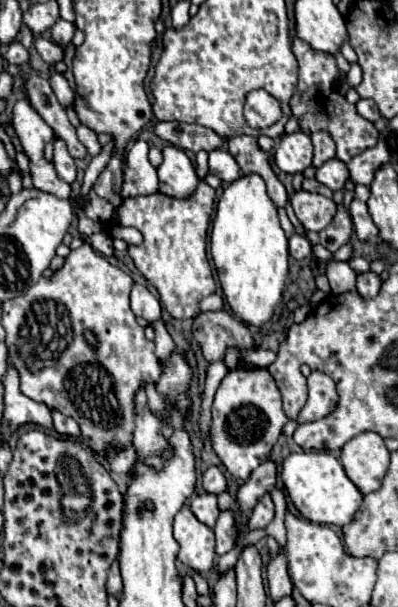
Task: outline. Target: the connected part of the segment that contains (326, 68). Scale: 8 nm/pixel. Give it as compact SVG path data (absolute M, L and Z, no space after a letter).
M298 37L292 39L292 51L300 63L300 75L298 75L297 91L291 97L289 105L292 116L296 117L300 123L300 131L308 135L314 131L330 133L330 137L336 143L336 157L342 159L344 163L350 163L352 157L374 147L380 135L378 129L370 121L362 119L356 111L356 106L336 91L334 83L340 73L336 59L330 53L312 49L306 41Z

